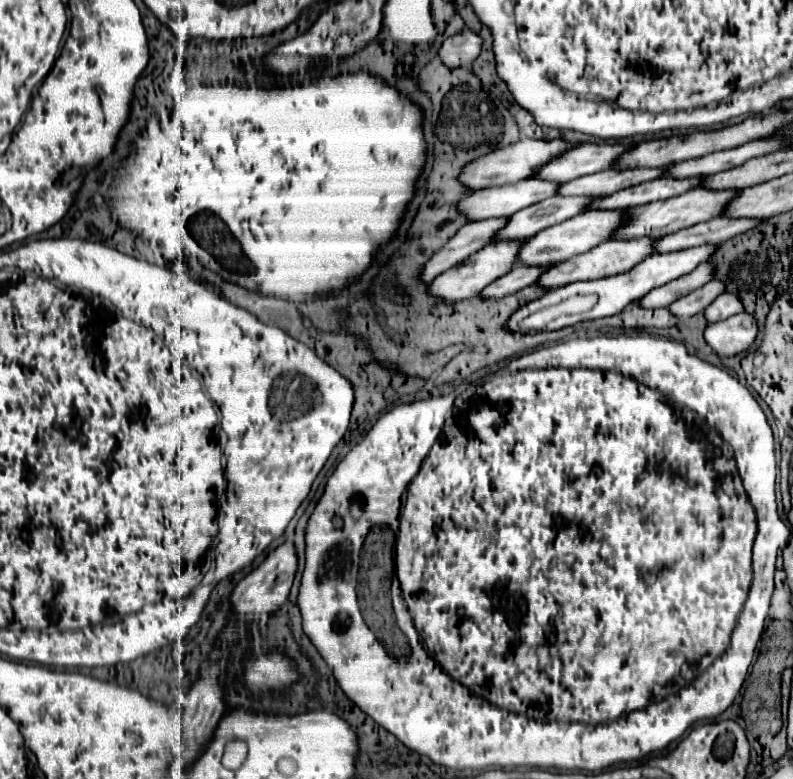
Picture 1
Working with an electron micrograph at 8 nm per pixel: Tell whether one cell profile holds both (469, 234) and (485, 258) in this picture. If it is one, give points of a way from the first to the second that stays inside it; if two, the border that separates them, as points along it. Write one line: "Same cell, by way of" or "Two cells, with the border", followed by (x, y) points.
Two cells, with the border (430, 285), (438, 275), (451, 269), (454, 265), (459, 265), (464, 259), (468, 259), (476, 251), (493, 242)

